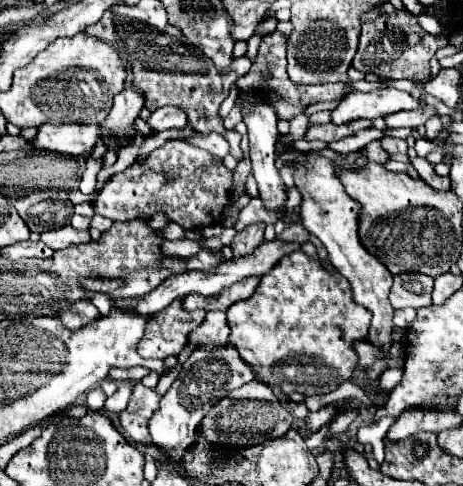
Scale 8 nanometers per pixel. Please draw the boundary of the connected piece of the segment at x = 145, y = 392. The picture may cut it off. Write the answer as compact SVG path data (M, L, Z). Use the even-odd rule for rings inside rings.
M142 384L134 386L130 404L122 412L122 428L128 440L150 444L150 434L146 432L146 420L150 420L150 416L158 410L158 400L160 396L156 394L156 390L150 390Z

